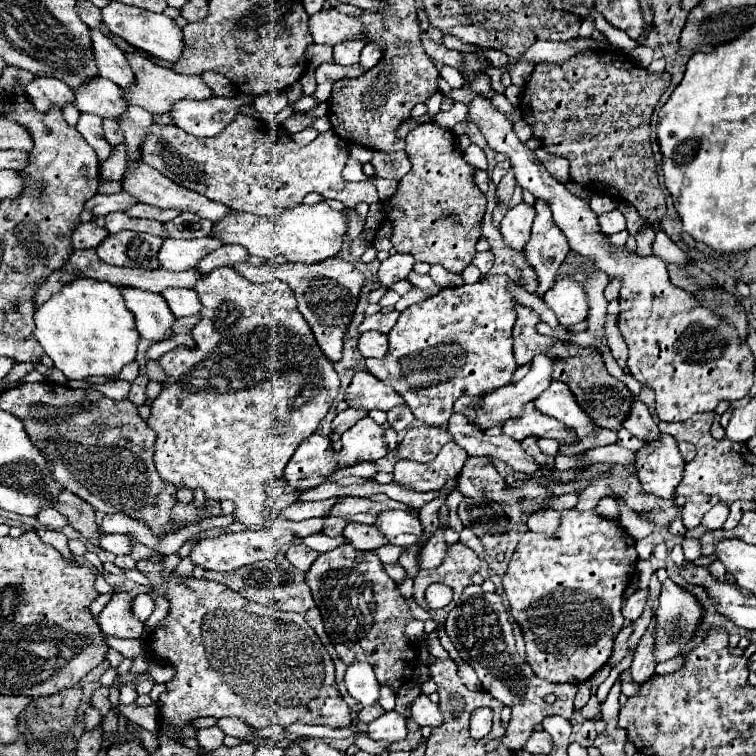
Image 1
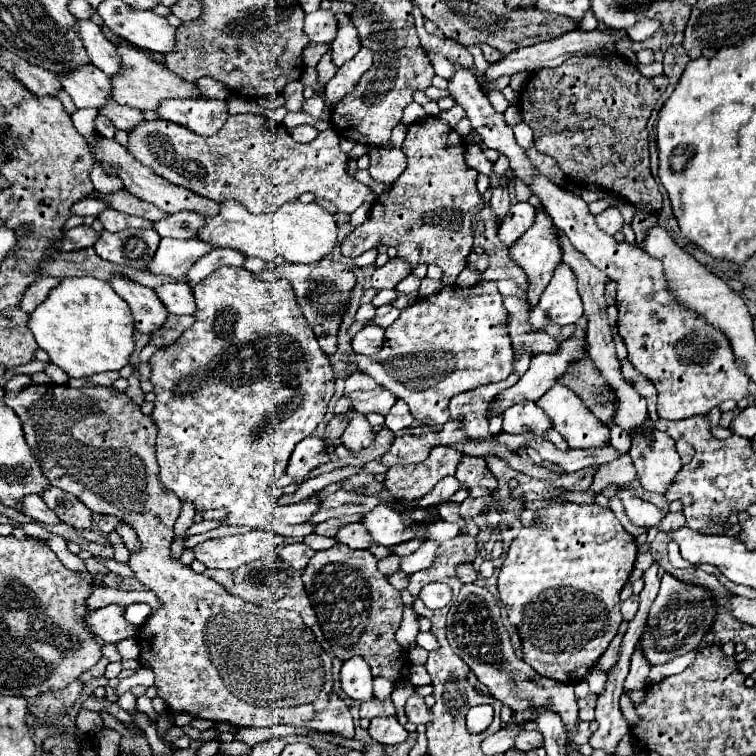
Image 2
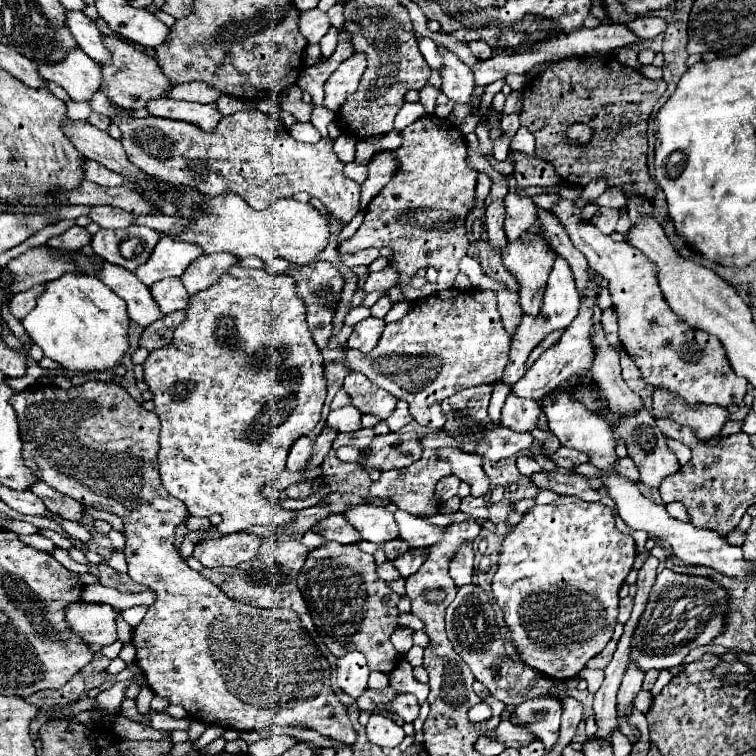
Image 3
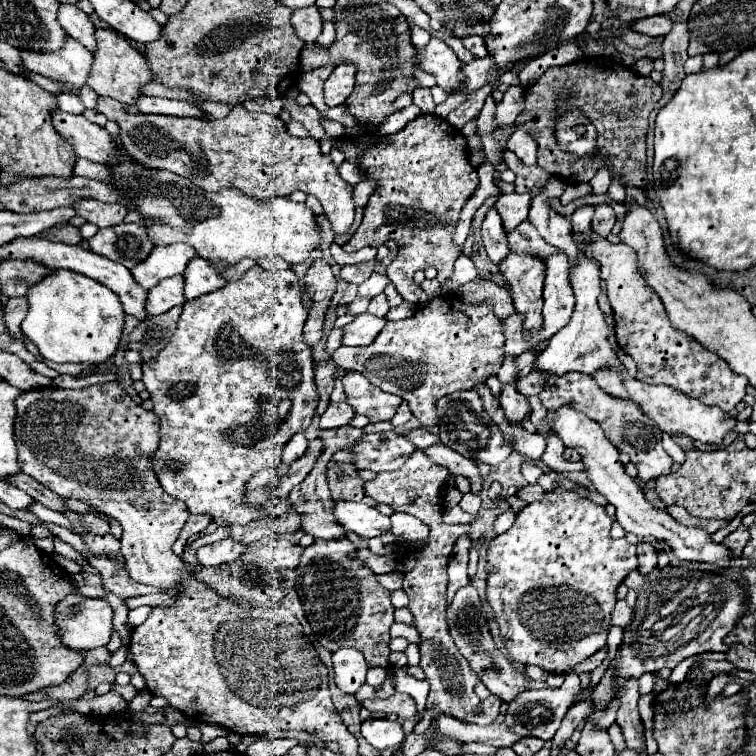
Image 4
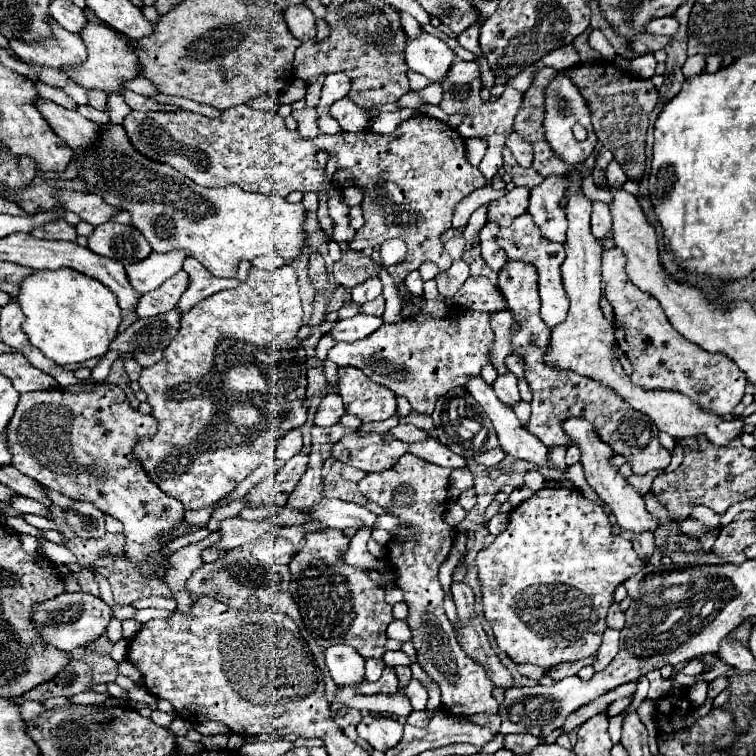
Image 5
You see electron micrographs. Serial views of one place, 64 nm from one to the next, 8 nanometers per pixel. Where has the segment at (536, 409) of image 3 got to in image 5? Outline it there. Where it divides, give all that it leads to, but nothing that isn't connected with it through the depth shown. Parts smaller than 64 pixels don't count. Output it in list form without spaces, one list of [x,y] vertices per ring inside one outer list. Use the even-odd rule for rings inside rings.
[[[512,372],[500,374],[494,382],[494,392],[506,406],[516,406],[522,400],[516,384],[518,384],[518,378]]]

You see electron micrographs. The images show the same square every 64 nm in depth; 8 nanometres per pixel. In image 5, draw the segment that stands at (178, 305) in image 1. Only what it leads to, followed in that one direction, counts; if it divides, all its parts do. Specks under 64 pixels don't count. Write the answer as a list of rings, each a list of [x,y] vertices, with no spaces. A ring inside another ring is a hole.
[[[180,270],[172,278],[168,278],[162,286],[158,286],[156,290],[144,294],[138,302],[136,314],[140,318],[148,318],[148,316],[158,316],[158,314],[172,310],[178,304],[180,296],[186,288],[188,288],[188,274],[184,270]]]

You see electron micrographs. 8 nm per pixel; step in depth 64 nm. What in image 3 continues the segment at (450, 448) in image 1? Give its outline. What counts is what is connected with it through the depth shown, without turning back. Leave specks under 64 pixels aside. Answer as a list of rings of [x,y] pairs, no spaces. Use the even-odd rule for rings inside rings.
[[[424,450],[422,460],[418,460],[416,464],[410,464],[408,468],[402,468],[402,470],[386,470],[386,472],[382,472],[380,480],[372,482],[370,494],[378,496],[382,500],[388,498],[392,504],[396,504],[398,508],[402,508],[402,510],[406,510],[410,514],[434,516],[438,512],[438,504],[432,500],[434,488],[436,488],[440,478],[450,476],[450,474],[452,474],[450,464],[446,460],[442,460],[442,458],[438,458],[436,450]]]

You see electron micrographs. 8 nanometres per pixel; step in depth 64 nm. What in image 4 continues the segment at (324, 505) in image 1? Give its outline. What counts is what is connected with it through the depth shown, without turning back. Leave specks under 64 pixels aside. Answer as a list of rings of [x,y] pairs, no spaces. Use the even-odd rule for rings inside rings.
[[[252,266],[240,280],[230,280],[226,286],[208,292],[198,300],[186,302],[168,346],[156,358],[142,362],[142,382],[154,402],[154,414],[162,422],[160,450],[152,460],[162,488],[170,496],[186,502],[192,514],[221,516],[226,522],[224,527],[218,527],[214,533],[184,548],[182,560],[192,572],[198,568],[194,554],[196,546],[200,548],[223,540],[232,526],[265,517],[260,504],[248,506],[244,502],[246,484],[264,468],[278,468],[282,464],[284,444],[296,432],[306,430],[314,418],[320,394],[314,382],[312,348],[302,338],[304,322],[306,310],[302,306],[298,276],[290,268],[268,272],[262,266]]]

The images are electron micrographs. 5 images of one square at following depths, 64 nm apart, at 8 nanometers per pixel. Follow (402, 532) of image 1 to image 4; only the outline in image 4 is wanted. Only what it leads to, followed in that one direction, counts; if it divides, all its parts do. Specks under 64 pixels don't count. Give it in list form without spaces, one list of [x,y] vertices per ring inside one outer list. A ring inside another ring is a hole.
[[[334,502],[334,514],[346,530],[356,532],[362,538],[376,538],[392,528],[388,516],[362,502]]]

